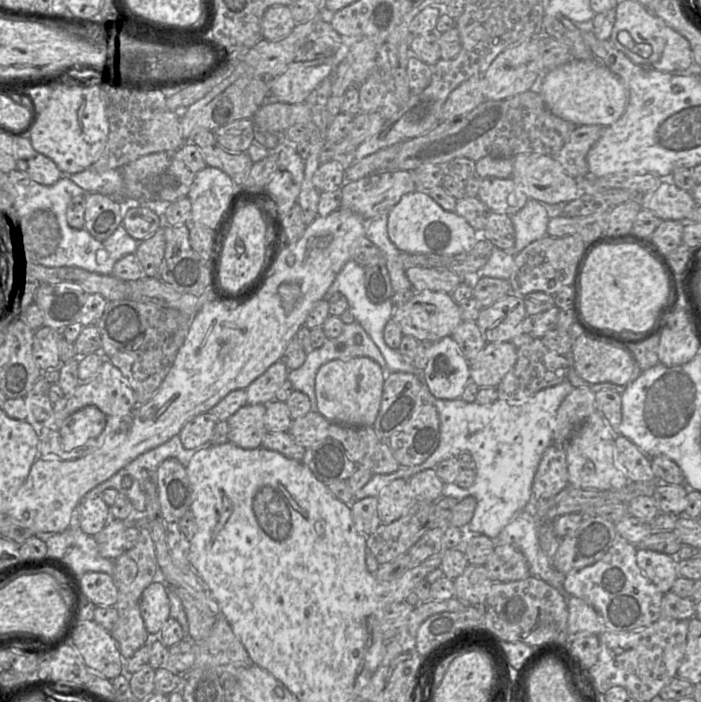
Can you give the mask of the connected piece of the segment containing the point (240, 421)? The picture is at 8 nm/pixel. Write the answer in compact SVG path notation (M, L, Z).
M249 404L237 410L228 420L228 439L232 444L243 449L262 447L262 440L267 433L263 404Z

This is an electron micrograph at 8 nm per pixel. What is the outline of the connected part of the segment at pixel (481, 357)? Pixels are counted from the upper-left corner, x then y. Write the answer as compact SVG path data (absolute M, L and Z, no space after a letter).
M489 342L470 363L470 381L479 387L497 387L517 360L517 348L510 342Z

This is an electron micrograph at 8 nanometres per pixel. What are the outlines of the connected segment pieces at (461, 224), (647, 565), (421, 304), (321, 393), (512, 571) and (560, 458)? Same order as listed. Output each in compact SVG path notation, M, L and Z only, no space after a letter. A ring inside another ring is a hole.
M426 192L405 194L387 213L387 232L391 242L410 254L453 256L471 251L480 234L455 212L441 208Z
M637 549L636 562L643 575L662 593L669 592L679 577L677 562L670 555Z
M423 290L417 291L401 306L394 307L392 320L406 336L412 336L419 342L436 342L451 336L456 327L463 321L458 303L448 293Z
M367 357L329 361L320 366L315 376L315 410L333 422L372 427L379 412L386 375L374 360Z
M496 544L484 567L494 582L518 581L530 575L526 558L510 544Z
M551 444L543 453L532 484L530 504L558 494L568 486L565 448Z

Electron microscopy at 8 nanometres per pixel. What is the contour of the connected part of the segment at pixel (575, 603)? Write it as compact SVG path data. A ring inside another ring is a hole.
M580 598L567 599L568 637L578 633L599 635L605 631L604 620L589 604Z

